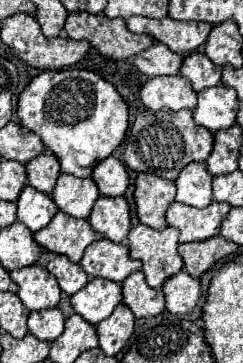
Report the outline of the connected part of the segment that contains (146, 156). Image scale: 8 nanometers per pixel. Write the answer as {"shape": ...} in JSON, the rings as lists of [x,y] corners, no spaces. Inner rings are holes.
{"shape":[[[190,110],[146,112],[134,120],[126,136],[124,162],[134,172],[148,172],[166,180],[174,180],[186,164],[204,162],[208,158],[212,152],[212,140],[214,134],[210,130],[198,128],[192,120]]]}

